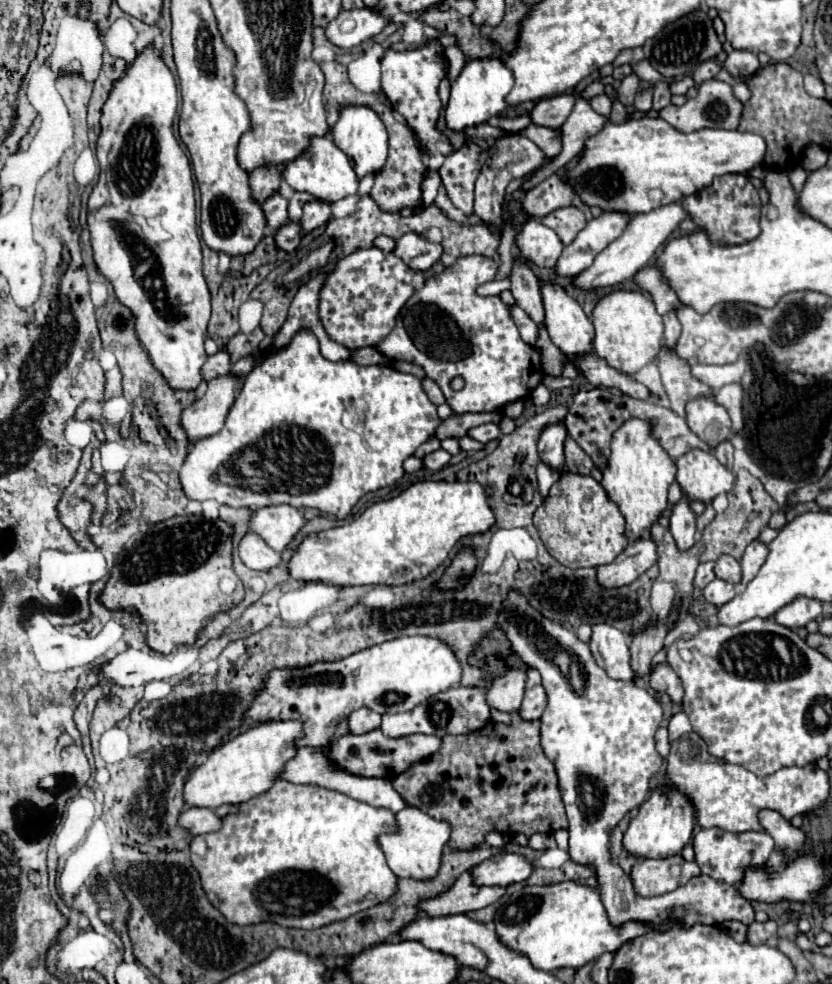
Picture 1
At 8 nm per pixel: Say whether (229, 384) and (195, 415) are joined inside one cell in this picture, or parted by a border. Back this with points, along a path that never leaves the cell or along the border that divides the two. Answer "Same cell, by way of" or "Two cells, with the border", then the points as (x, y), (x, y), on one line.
Same cell, by way of (200, 416)

